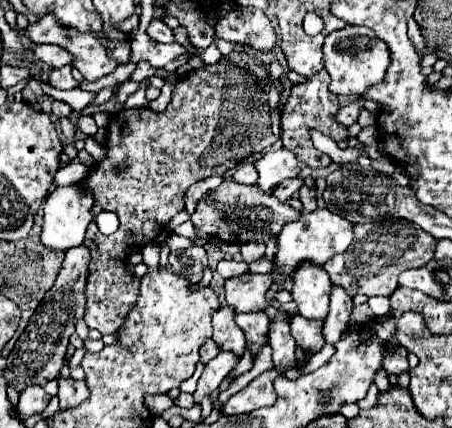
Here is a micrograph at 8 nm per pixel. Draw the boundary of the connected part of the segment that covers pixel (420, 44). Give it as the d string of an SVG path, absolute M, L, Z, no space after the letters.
M414 18L408 22L408 36L410 36L412 44L416 46L416 50L420 50L420 54L422 54L422 52L424 52L424 48L426 48L426 44L424 44L422 32L420 32L420 28L418 28L418 24L416 24L416 20L414 20Z

